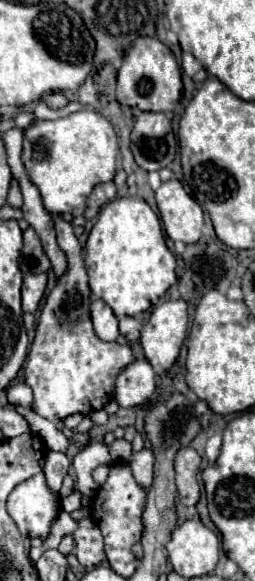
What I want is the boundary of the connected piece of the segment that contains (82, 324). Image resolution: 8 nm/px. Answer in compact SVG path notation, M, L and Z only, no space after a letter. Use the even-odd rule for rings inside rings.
M62 217L56 219L56 237L58 237L58 245L66 255L68 261L68 269L66 273L56 281L54 289L50 291L50 295L46 297L46 303L40 311L40 319L36 325L36 337L30 345L28 351L28 361L24 361L24 379L26 385L32 389L34 393L34 403L32 409L42 415L48 421L62 421L70 415L90 415L92 411L98 411L102 407L106 407L112 399L114 399L114 391L116 391L116 377L132 363L136 361L132 349L128 345L118 345L118 343L106 343L100 341L94 333L92 327L92 317L90 317L90 287L88 287L88 275L84 269L84 257L82 257L82 245L78 241L78 237L72 231L72 225L66 223Z

